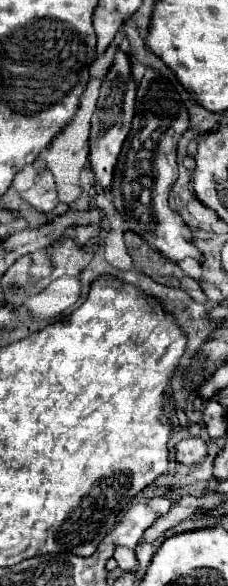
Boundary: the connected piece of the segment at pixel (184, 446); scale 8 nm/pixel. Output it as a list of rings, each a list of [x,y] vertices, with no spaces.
[[[187,438],[177,446],[177,462],[181,464],[197,464],[207,456],[207,444],[203,438]]]

